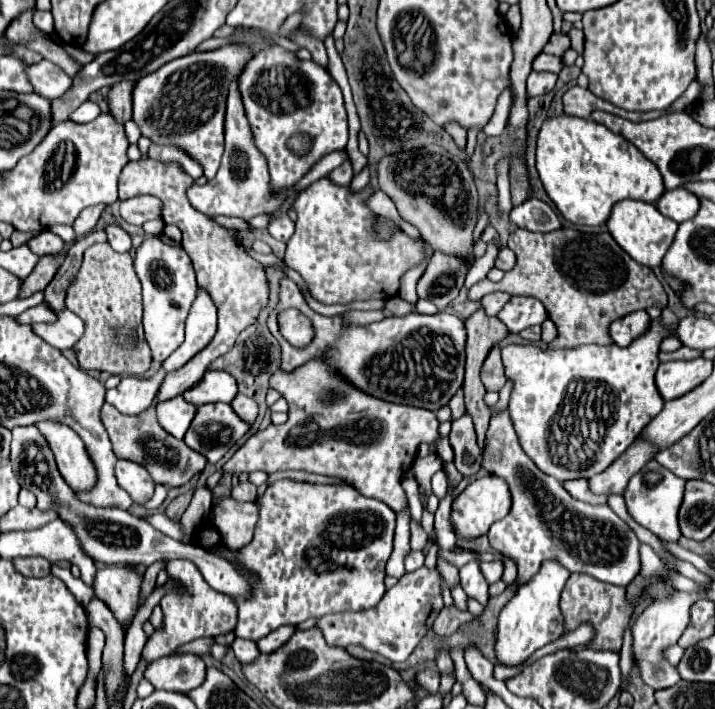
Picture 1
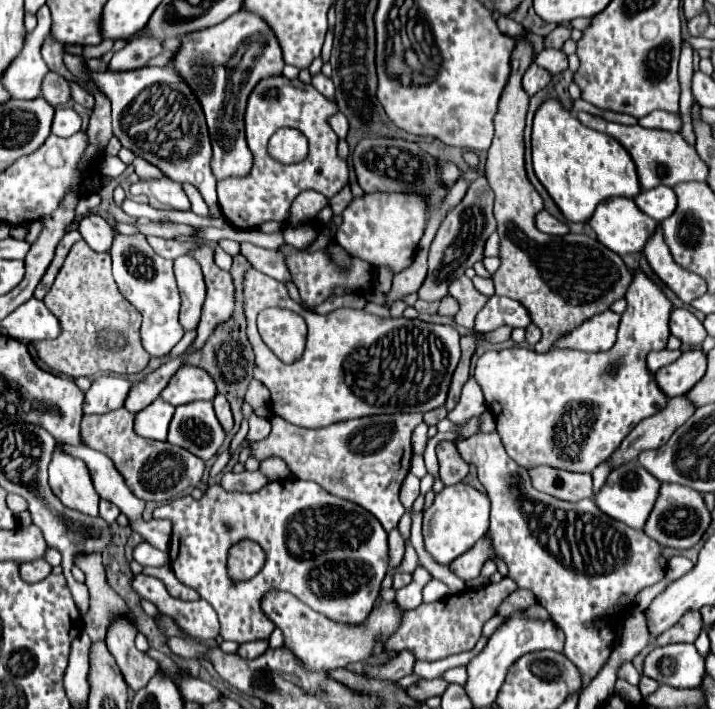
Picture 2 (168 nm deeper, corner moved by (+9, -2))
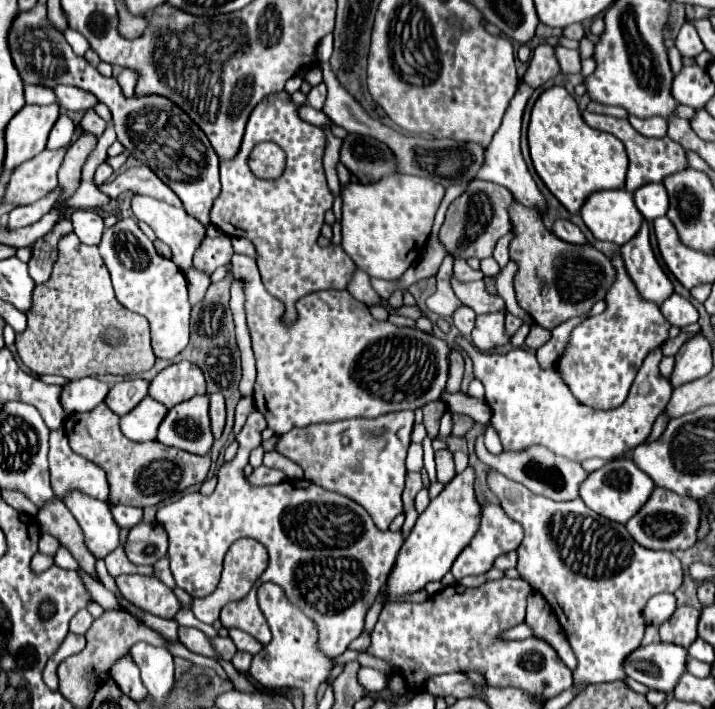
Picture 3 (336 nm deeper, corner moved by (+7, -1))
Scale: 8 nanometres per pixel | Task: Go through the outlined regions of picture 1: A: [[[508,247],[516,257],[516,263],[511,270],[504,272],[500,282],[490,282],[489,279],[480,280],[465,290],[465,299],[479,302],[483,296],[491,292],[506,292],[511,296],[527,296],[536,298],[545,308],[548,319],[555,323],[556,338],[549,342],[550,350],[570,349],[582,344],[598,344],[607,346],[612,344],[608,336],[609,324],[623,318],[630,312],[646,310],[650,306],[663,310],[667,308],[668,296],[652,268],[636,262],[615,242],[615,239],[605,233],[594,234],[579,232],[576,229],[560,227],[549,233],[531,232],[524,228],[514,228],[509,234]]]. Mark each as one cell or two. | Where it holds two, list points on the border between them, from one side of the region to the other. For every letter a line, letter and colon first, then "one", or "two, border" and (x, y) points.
A: one

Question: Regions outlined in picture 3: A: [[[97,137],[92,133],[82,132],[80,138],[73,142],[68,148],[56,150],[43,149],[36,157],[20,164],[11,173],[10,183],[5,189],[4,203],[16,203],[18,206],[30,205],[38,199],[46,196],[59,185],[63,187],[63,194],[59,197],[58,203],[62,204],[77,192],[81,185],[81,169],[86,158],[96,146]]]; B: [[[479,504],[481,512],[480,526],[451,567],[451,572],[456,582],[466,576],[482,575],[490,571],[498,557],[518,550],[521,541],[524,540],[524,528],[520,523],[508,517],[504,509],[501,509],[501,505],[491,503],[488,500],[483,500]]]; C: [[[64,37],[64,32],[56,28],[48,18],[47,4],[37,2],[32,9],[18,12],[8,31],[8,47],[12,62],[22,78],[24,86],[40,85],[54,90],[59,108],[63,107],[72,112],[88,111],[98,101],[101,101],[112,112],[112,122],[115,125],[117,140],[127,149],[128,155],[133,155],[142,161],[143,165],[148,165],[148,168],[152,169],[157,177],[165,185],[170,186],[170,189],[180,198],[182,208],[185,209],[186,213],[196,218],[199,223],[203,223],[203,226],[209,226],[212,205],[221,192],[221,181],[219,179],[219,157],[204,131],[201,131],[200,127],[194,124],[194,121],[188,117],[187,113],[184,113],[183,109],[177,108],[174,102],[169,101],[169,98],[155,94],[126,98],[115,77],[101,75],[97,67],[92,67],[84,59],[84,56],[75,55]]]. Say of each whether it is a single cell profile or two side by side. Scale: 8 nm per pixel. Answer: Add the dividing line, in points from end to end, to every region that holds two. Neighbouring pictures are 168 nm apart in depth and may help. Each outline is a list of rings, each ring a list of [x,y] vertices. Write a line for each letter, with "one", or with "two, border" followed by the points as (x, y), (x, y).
A: two, border (67, 148), (56, 173), (59, 183)
B: one
C: two, border (54, 89), (58, 84), (76, 86), (91, 92), (99, 100)

